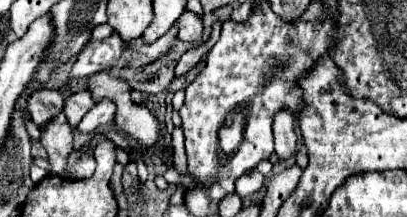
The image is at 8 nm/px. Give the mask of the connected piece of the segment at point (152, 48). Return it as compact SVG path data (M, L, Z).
M173 25L163 37L159 37L157 41L153 43L145 43L141 37L139 39L133 39L129 43L123 43L121 37L117 33L113 33L109 39L103 39L103 41L89 41L89 45L85 45L85 49L79 53L77 61L73 63L71 67L71 77L75 79L81 79L81 77L91 77L95 73L101 73L101 71L111 71L113 67L141 67L141 65L149 65L151 61L157 61L159 57L167 55L171 51L171 47L175 45L177 41L177 25Z

